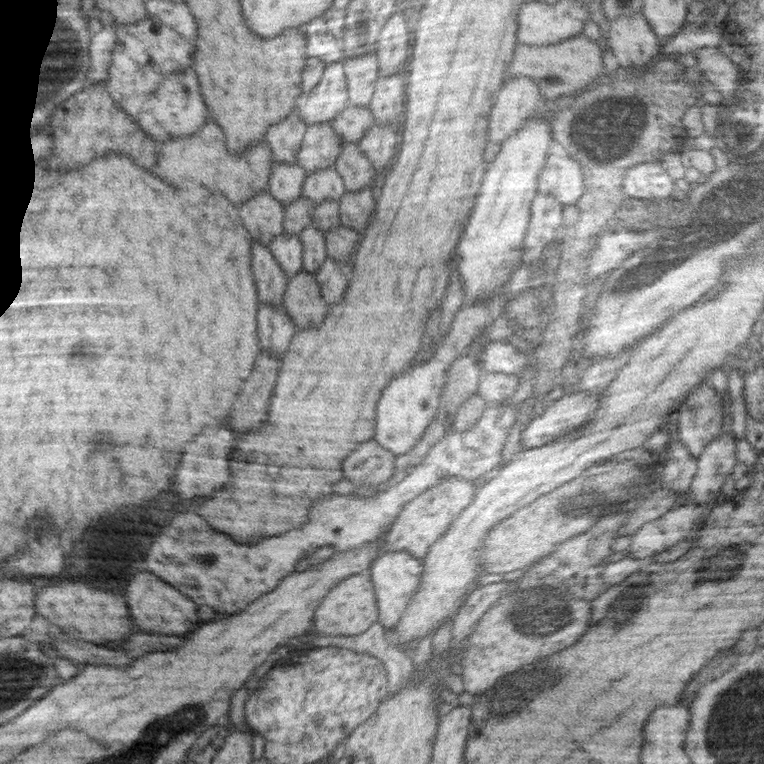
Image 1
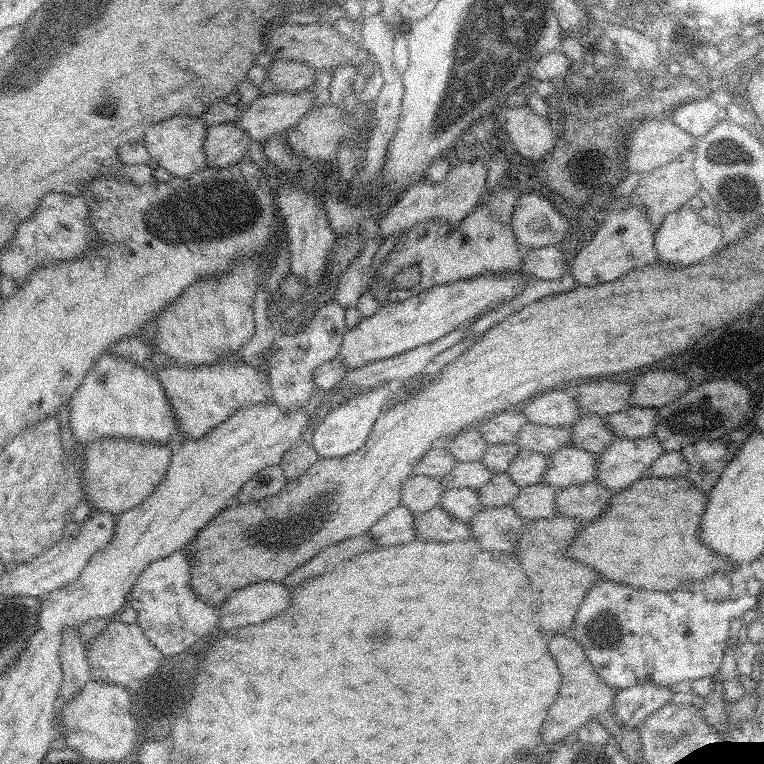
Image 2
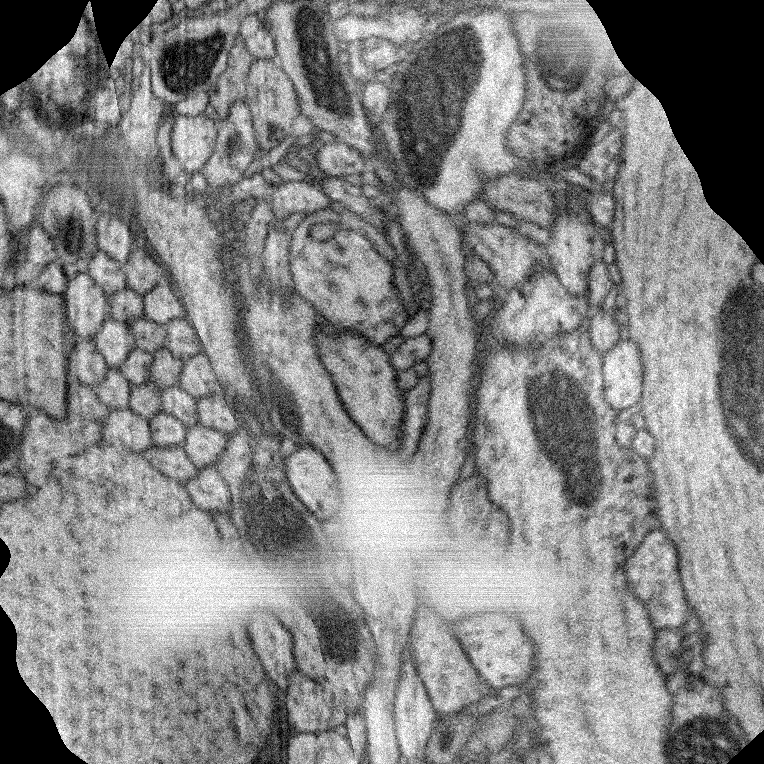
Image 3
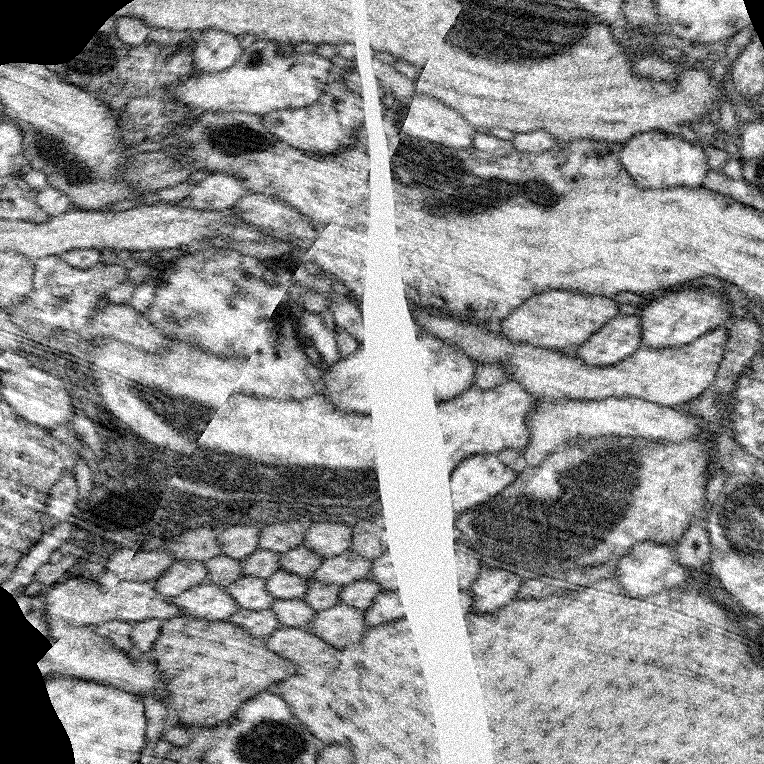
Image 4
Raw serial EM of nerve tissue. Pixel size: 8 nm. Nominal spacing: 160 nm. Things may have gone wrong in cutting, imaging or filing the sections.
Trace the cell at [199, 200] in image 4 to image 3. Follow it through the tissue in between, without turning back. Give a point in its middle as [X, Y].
[512, 258]

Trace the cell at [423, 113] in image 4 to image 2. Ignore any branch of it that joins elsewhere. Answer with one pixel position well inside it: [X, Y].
[175, 147]

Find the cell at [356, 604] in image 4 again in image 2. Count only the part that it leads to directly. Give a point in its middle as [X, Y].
[465, 503]

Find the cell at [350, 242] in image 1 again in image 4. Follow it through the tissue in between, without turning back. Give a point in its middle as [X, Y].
[329, 539]

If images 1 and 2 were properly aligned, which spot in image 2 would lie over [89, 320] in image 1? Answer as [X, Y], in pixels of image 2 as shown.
[412, 704]

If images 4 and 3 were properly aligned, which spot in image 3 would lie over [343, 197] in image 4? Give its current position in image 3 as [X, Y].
[495, 322]

